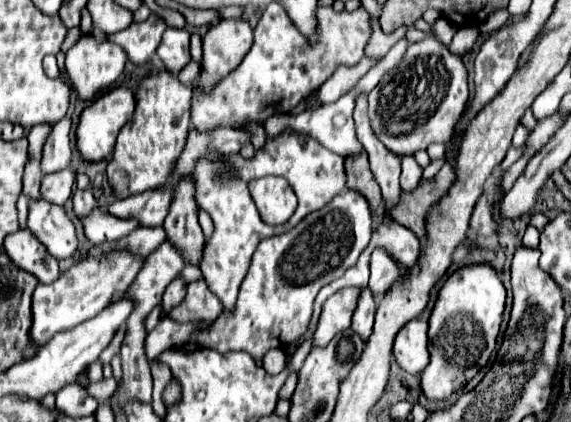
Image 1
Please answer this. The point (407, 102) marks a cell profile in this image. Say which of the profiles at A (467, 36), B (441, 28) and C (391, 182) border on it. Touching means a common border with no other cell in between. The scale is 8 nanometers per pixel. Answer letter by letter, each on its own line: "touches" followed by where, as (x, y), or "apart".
A: touches (453, 52)
B: touches (439, 39)
C: touches (375, 133)

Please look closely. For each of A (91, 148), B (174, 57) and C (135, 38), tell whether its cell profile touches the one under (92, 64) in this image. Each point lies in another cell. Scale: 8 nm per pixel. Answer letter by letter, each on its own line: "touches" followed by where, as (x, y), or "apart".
A: touches (101, 92)
B: apart
C: touches (119, 46)

